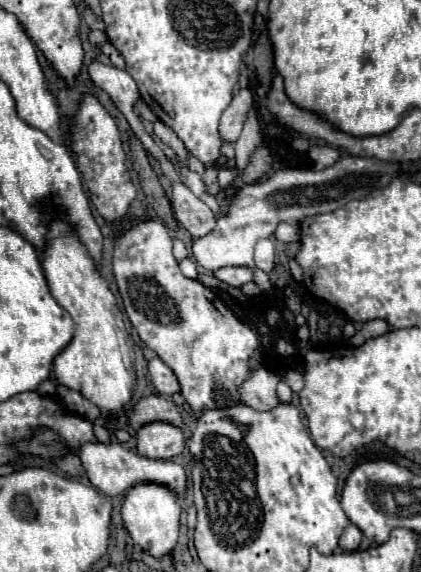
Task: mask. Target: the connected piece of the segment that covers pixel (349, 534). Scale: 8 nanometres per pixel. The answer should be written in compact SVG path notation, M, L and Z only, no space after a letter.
M349 525L349 527L343 531L343 535L339 537L339 547L341 547L343 551L355 551L355 549L359 547L361 539L363 539L363 533L361 533L355 525Z

